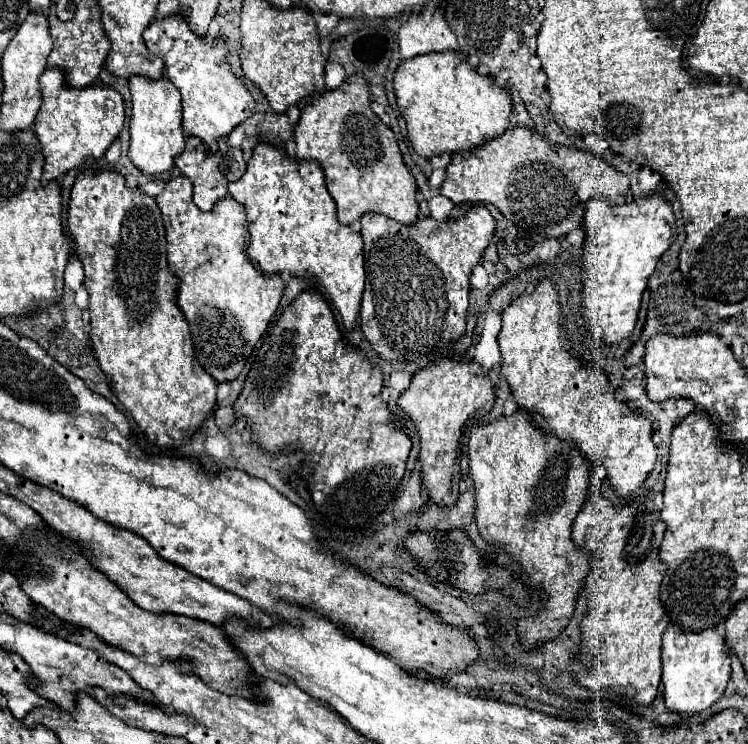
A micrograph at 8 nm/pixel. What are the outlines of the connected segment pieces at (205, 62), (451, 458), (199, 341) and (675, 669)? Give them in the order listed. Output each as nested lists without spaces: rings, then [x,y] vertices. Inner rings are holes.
[[[181,16],[153,20],[147,26],[143,40],[151,54],[163,58],[165,62],[163,76],[167,76],[181,92],[183,104],[181,126],[185,134],[199,136],[207,146],[207,154],[213,156],[217,152],[217,140],[227,138],[235,126],[239,126],[255,112],[255,100],[251,98],[251,92],[245,88],[243,80],[231,72],[229,64],[225,62],[227,48],[223,46],[223,42],[209,46],[205,38],[199,38],[191,32],[189,24]]]
[[[441,357],[429,368],[417,372],[411,386],[399,396],[397,406],[407,414],[419,434],[419,474],[421,488],[437,506],[455,506],[459,497],[460,447],[463,428],[471,420],[481,420],[493,406],[495,392],[489,386],[487,372],[467,359]]]
[[[179,176],[167,182],[165,190],[157,196],[157,204],[161,208],[167,230],[169,270],[173,270],[173,274],[179,278],[177,306],[181,308],[191,326],[195,356],[199,364],[205,368],[205,372],[213,376],[215,382],[231,382],[243,370],[257,340],[267,332],[269,322],[277,312],[283,296],[283,280],[281,276],[261,276],[261,270],[249,260],[249,232],[245,210],[241,208],[241,204],[233,202],[231,196],[217,202],[217,206],[211,212],[201,212],[193,204],[191,182],[185,176]]]
[[[667,628],[663,634],[661,646],[661,664],[663,664],[663,700],[669,712],[679,716],[691,716],[713,706],[725,692],[725,686],[731,676],[729,646],[721,636],[713,636],[713,630],[693,634],[677,632],[677,628]]]

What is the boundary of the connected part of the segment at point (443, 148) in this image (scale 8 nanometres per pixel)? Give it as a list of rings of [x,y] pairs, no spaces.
[[[459,52],[423,54],[399,64],[393,88],[397,108],[407,122],[407,136],[421,158],[469,152],[509,128],[511,98],[503,88],[493,88],[493,78],[473,70]]]

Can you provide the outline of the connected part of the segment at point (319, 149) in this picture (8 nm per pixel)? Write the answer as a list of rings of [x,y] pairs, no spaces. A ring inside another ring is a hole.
[[[349,76],[341,88],[329,90],[301,110],[295,126],[297,160],[317,162],[325,174],[325,184],[337,202],[339,222],[355,224],[363,214],[385,214],[405,226],[413,226],[419,216],[415,178],[403,164],[397,140],[369,108],[371,94],[361,76]]]

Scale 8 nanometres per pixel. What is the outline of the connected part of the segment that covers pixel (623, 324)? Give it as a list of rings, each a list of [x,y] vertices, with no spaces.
[[[601,196],[593,198],[589,204],[585,204],[583,216],[583,228],[585,228],[585,260],[583,260],[583,285],[581,298],[583,298],[583,320],[593,336],[603,340],[607,346],[613,346],[625,338],[631,336],[637,314],[641,306],[643,290],[647,288],[647,280],[655,270],[657,260],[661,254],[671,246],[673,228],[669,222],[675,222],[675,216],[671,212],[671,206],[661,196],[651,196],[635,202],[625,202],[621,206],[613,206],[607,200],[601,200]]]

